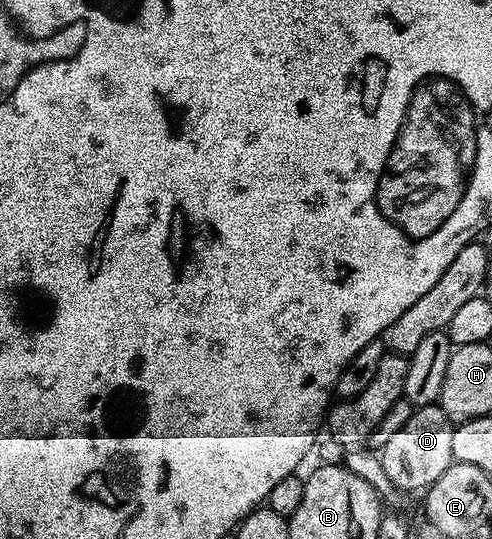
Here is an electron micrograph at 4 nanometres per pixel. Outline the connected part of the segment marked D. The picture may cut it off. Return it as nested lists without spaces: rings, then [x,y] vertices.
[[[441,405],[419,406],[412,416],[408,416],[408,424],[400,428],[380,448],[380,457],[384,476],[388,476],[391,487],[398,490],[418,490],[424,492],[456,461],[456,452],[452,448],[452,432],[455,423],[441,408]]]

